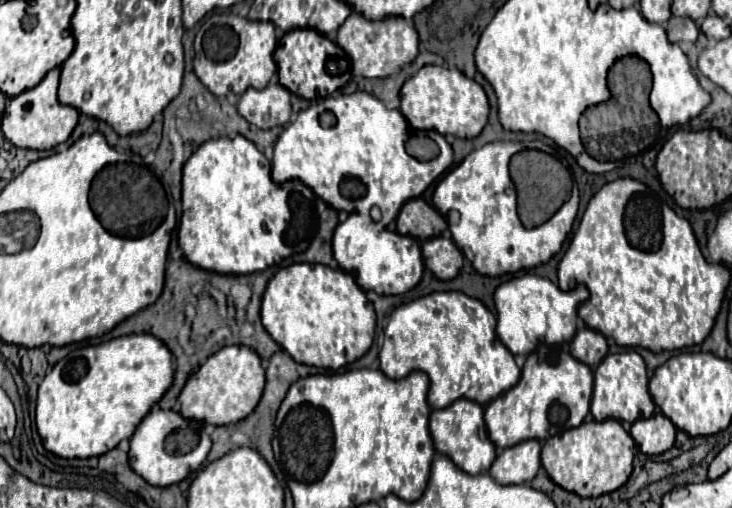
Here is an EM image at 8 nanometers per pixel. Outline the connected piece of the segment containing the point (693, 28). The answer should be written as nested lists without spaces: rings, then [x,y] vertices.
[[[672,16],[666,22],[666,34],[670,42],[696,42],[698,38],[698,26],[690,18],[676,18]]]

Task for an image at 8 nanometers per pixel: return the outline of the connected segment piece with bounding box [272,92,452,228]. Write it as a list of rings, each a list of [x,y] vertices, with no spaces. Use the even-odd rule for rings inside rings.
[[[354,92],[348,96],[326,98],[318,104],[308,106],[306,110],[300,110],[296,120],[290,122],[278,136],[274,144],[274,158],[272,158],[272,180],[274,182],[302,180],[308,188],[312,188],[316,196],[320,196],[334,210],[370,214],[370,208],[378,206],[382,218],[376,224],[386,228],[396,218],[404,202],[418,198],[452,164],[452,148],[444,140],[444,136],[440,136],[438,142],[440,154],[430,162],[418,162],[416,158],[406,154],[404,144],[408,136],[410,136],[410,128],[402,112],[386,108],[372,94]]]

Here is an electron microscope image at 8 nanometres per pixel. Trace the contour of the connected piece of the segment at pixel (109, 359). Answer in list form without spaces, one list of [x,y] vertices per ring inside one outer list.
[[[130,334],[110,342],[84,346],[70,352],[46,374],[37,392],[36,428],[44,448],[62,458],[92,458],[116,448],[124,438],[130,438],[148,414],[152,404],[160,402],[172,384],[172,354],[164,342],[152,334]]]

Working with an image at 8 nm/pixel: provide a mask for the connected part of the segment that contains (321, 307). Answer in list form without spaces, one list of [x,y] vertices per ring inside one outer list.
[[[292,264],[270,280],[262,300],[262,324],[296,362],[338,370],[368,352],[376,314],[348,272],[324,264]]]

